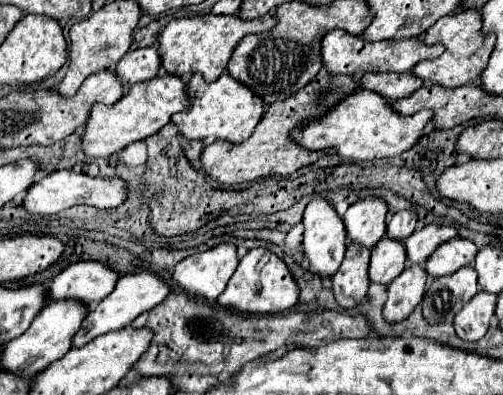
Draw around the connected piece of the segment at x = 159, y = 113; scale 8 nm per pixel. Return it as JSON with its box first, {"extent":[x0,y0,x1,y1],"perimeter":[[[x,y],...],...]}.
{"extent":[82,73,188,157],"perimeter":[[[168,73],[162,77],[154,77],[150,81],[142,81],[132,85],[126,95],[106,107],[102,103],[92,107],[90,119],[86,123],[84,135],[82,135],[82,147],[88,157],[110,157],[124,147],[128,147],[134,141],[142,141],[154,133],[158,133],[174,113],[186,109],[188,97],[186,97],[188,85],[182,77],[170,77]]]}

